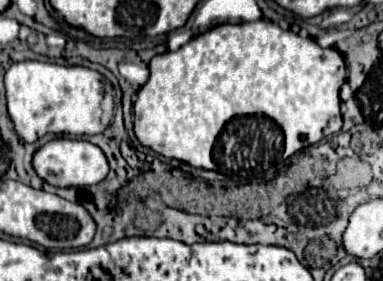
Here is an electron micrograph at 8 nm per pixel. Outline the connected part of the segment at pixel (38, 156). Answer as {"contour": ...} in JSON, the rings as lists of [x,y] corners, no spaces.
{"contour":[[[55,138],[43,144],[33,154],[33,168],[41,180],[45,180],[51,186],[57,188],[69,188],[69,186],[93,186],[99,184],[107,172],[109,164],[105,154],[99,146],[87,142],[87,140],[69,140],[69,138]]]}

